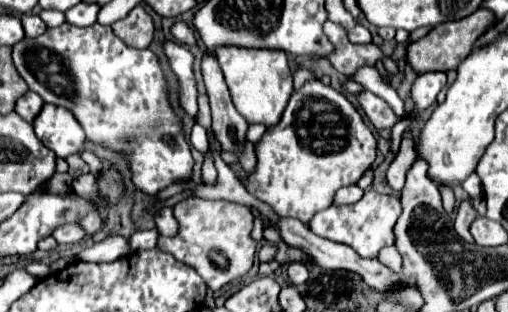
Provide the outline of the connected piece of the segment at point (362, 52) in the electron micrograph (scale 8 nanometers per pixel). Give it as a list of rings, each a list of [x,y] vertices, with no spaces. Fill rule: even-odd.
[[[329,20],[325,22],[323,32],[327,34],[327,38],[335,46],[333,56],[329,56],[331,64],[337,68],[337,72],[345,74],[347,78],[351,78],[359,68],[377,66],[377,62],[383,60],[383,52],[377,44],[373,44],[373,42],[353,44],[353,42],[349,42],[345,28],[341,28],[337,24],[331,24]]]

